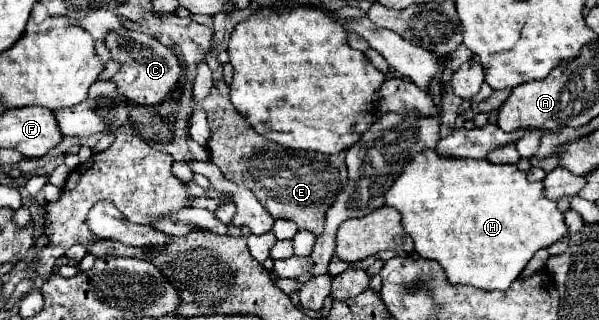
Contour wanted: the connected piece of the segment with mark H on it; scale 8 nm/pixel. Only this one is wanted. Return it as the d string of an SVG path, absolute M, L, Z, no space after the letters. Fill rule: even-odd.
M424 151L424 153L416 155L410 163L406 163L404 173L398 175L394 185L386 191L386 205L394 207L394 209L398 209L402 213L402 225L404 225L406 233L414 239L416 253L420 257L440 263L440 267L446 273L446 279L452 285L474 285L474 287L480 287L484 291L494 291L494 289L508 291L510 285L518 279L518 275L524 271L524 267L528 265L528 261L534 257L534 253L538 249L550 247L552 243L556 243L556 241L560 241L560 239L564 239L568 235L568 227L564 223L564 213L558 209L556 201L552 201L552 199L548 199L544 195L544 183L542 181L528 181L526 173L518 171L516 165L494 165L494 163L490 163L486 159L446 159L446 157L440 157L434 151Z

